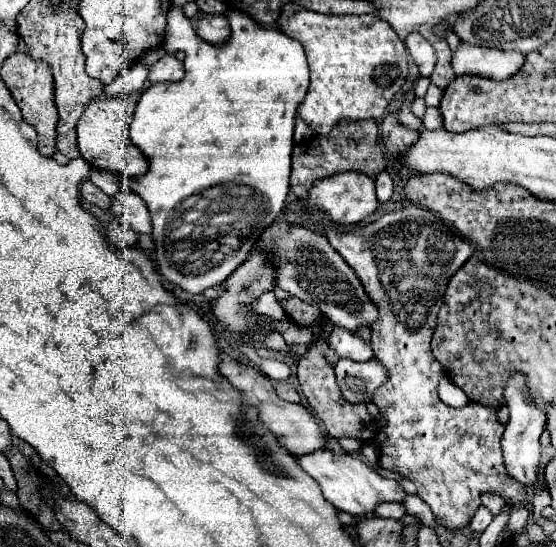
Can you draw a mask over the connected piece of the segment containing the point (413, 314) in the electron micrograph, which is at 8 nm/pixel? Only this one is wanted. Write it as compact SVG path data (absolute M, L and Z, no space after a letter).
M317 207L309 209L307 213L313 215L313 221L325 231L329 243L355 269L369 297L379 307L379 321L371 327L371 347L375 353L373 359L387 369L387 381L375 391L373 397L373 403L387 419L385 433L389 439L387 445L381 449L381 467L403 473L407 479L411 479L417 485L417 495L431 507L435 517L451 529L461 529L469 525L473 513L481 505L479 495L485 491L499 493L509 503L525 501L527 489L523 489L523 485L519 485L519 481L515 481L513 477L507 477L507 469L503 465L501 437L505 425L497 421L497 409L475 402L470 402L463 409L455 409L445 405L437 395L437 385L445 377L445 373L439 361L433 357L429 343L433 337L435 319L443 301L445 287L453 273L471 257L473 245L467 243L441 217L421 207L405 207L399 211L391 211L373 223L345 229L335 225L327 217L327 213Z

